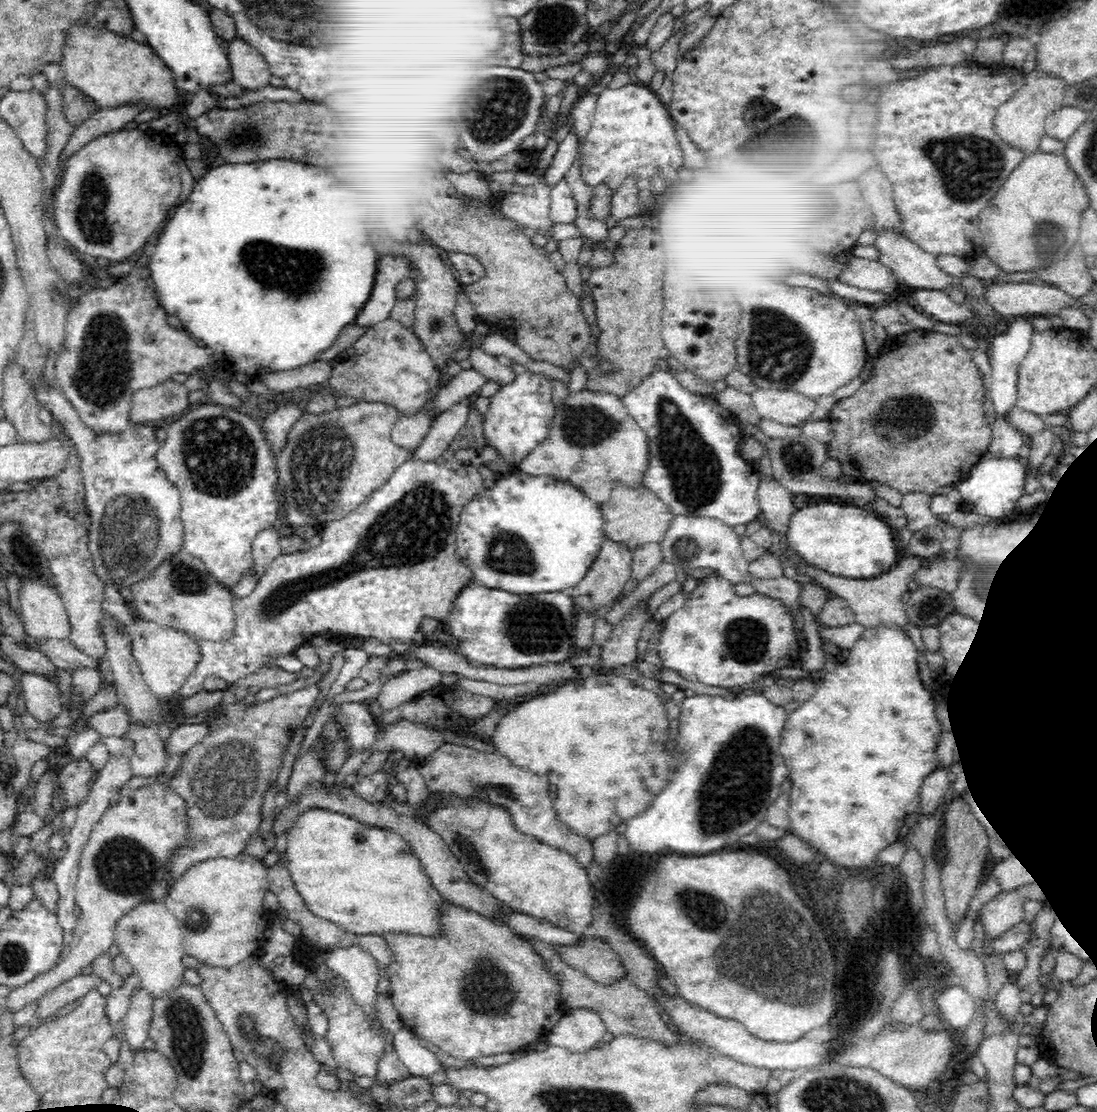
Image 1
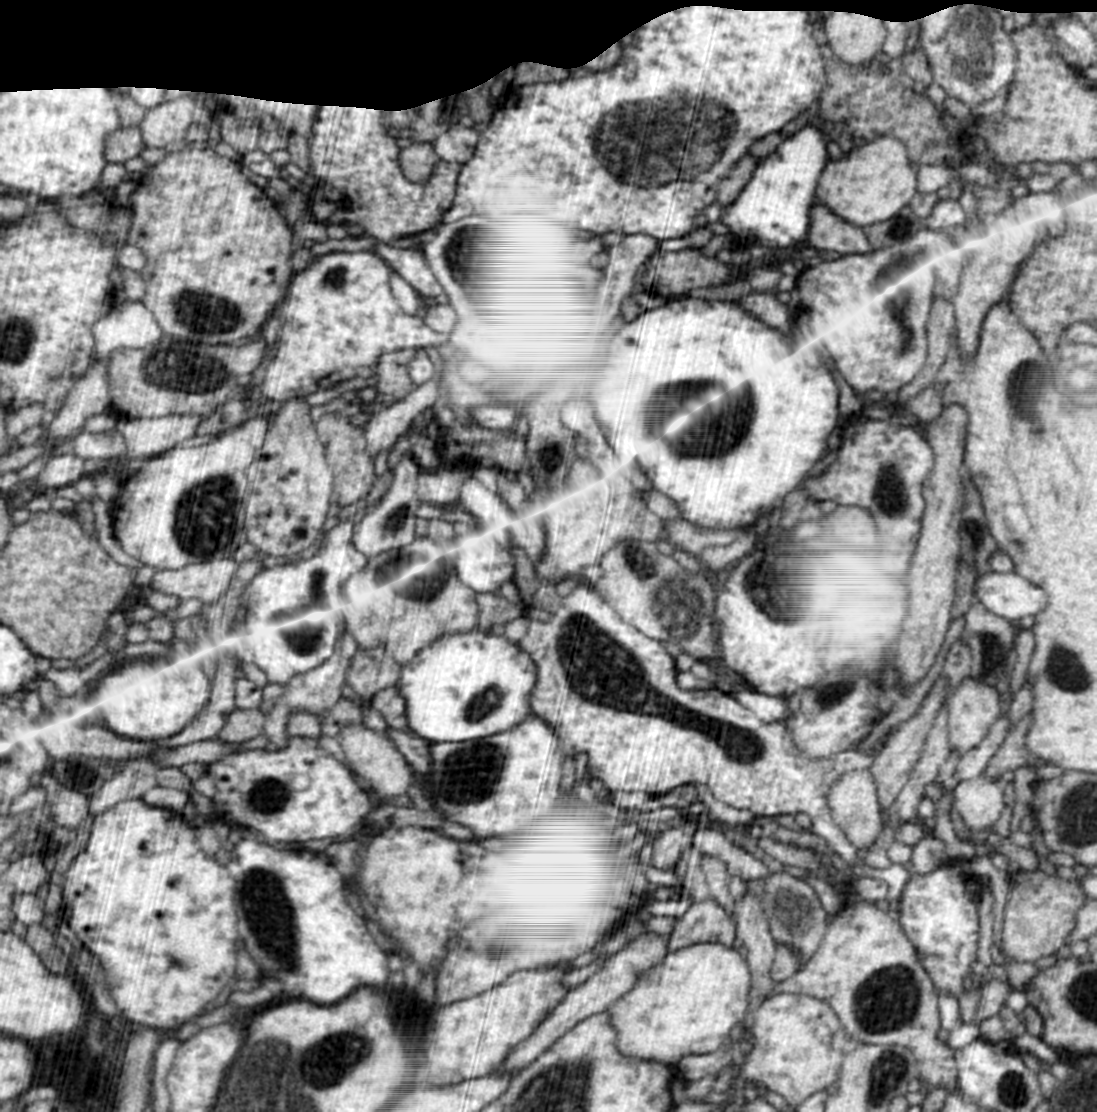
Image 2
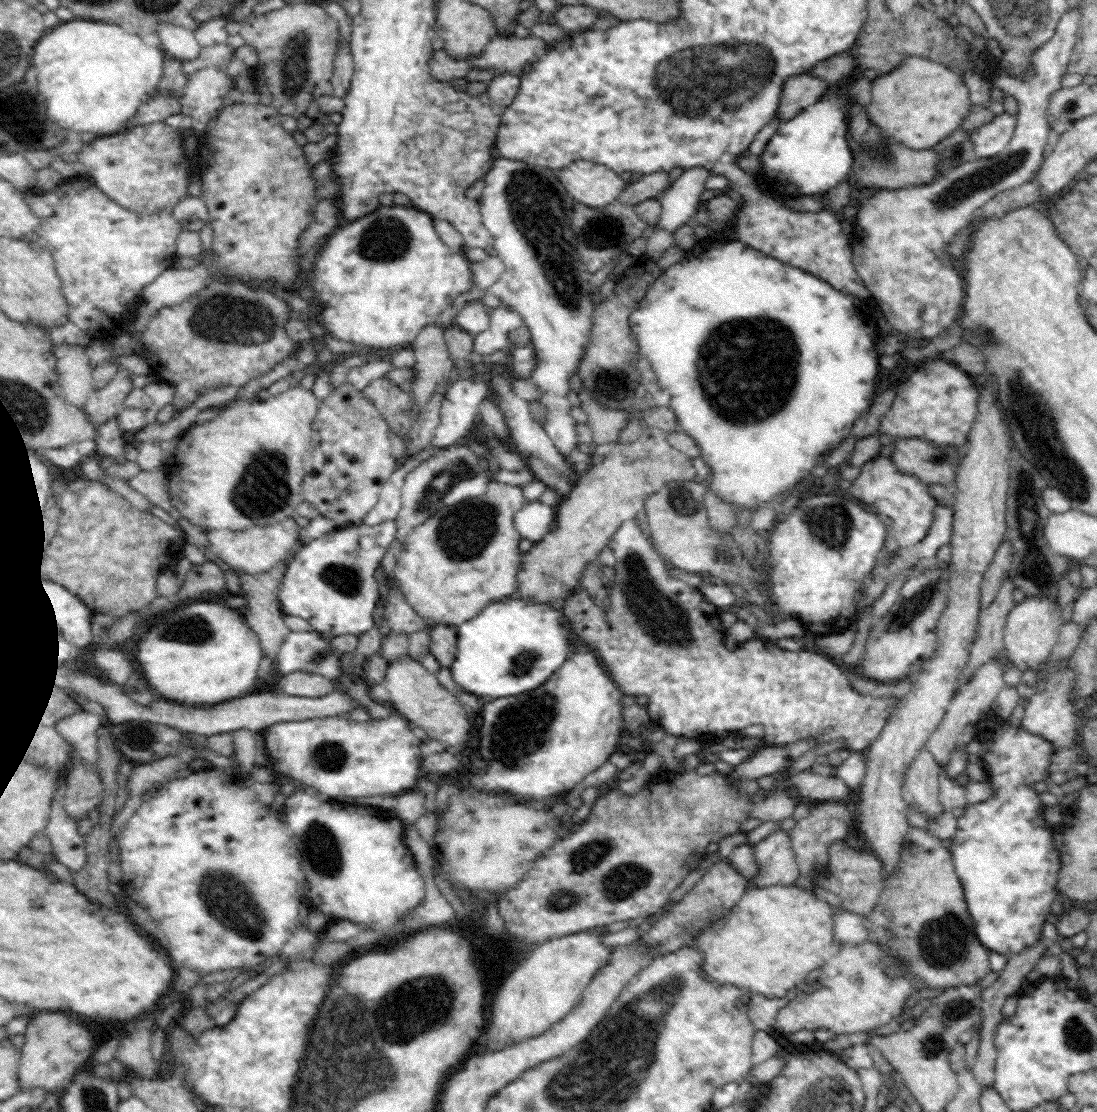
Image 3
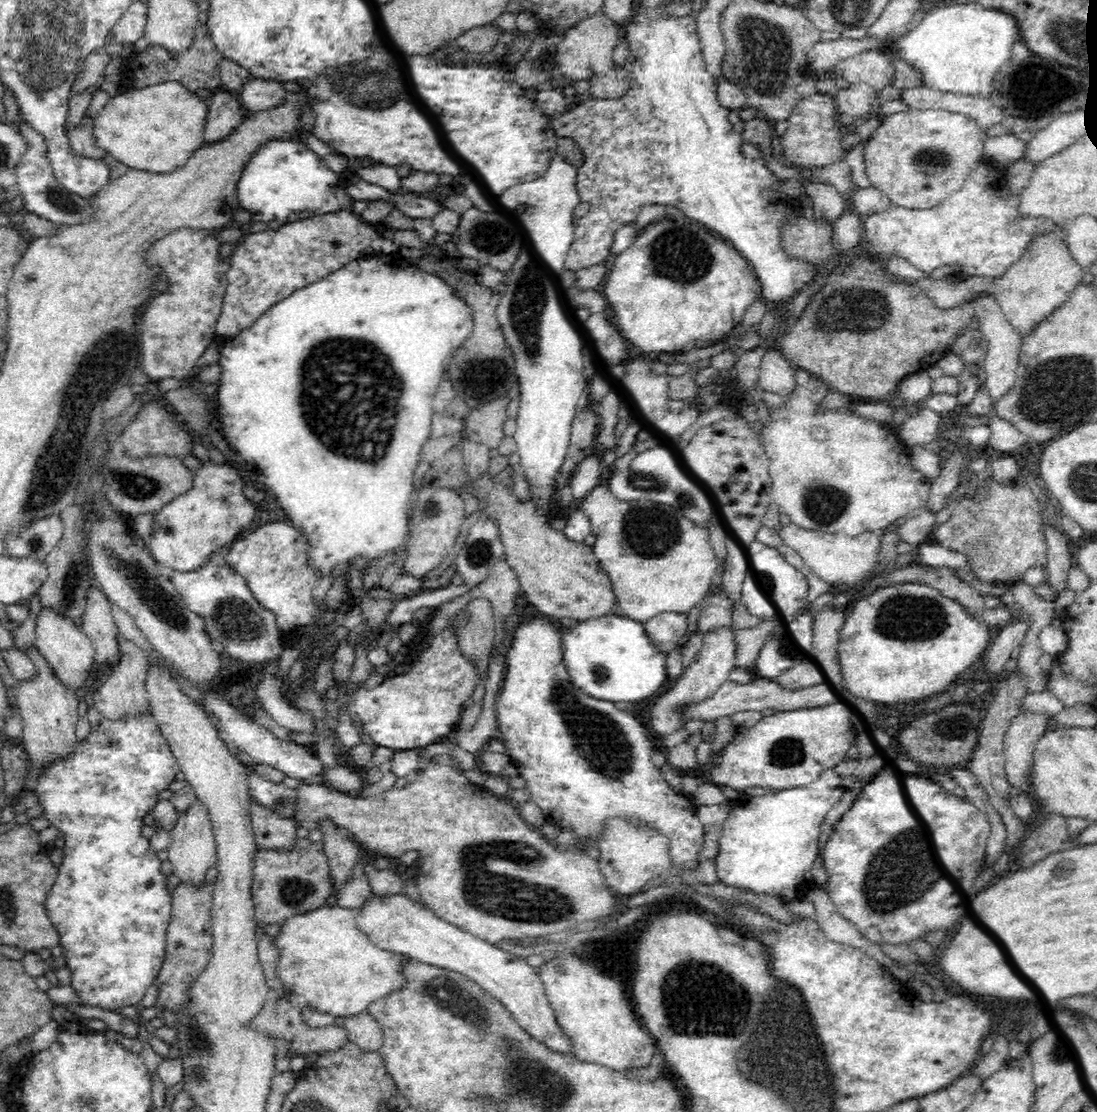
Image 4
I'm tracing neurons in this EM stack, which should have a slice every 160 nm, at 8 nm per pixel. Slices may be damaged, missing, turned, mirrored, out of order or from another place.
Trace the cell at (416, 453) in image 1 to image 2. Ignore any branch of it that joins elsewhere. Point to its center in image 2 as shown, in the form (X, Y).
(487, 509)

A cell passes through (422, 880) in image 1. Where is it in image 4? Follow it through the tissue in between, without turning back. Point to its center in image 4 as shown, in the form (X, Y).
(322, 955)

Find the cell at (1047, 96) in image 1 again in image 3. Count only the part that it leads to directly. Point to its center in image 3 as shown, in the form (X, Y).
(27, 288)

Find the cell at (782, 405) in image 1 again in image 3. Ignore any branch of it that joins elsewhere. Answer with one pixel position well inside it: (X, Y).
(257, 550)

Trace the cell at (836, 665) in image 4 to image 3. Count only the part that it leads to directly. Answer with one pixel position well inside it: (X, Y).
(263, 616)

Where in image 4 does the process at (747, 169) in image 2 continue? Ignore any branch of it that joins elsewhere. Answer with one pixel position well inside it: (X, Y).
(260, 95)

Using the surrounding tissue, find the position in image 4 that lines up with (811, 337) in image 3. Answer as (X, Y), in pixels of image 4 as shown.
(278, 357)

